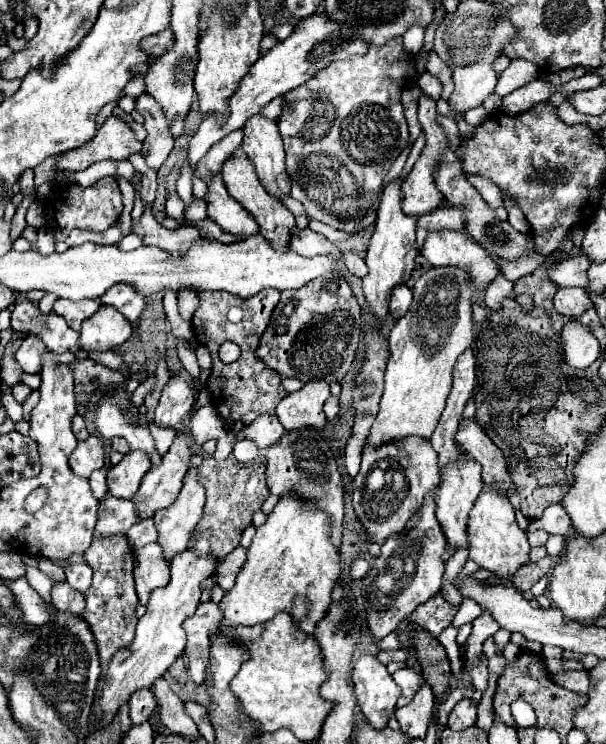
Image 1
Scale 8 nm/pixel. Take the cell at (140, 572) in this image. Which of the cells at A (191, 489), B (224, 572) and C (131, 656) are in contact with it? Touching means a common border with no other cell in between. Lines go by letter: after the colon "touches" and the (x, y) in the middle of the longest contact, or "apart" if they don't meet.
A: touches (162, 551)
B: apart
C: touches (161, 586)

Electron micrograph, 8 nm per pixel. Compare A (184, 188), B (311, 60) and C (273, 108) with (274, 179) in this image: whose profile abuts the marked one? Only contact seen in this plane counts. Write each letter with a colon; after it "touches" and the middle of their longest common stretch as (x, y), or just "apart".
A: apart
B: touches (250, 117)
C: touches (267, 117)

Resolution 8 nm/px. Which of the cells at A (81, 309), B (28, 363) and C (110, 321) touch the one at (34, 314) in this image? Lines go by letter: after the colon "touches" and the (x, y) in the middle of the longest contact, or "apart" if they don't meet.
A: touches (65, 321)
B: touches (39, 337)
C: touches (78, 341)

